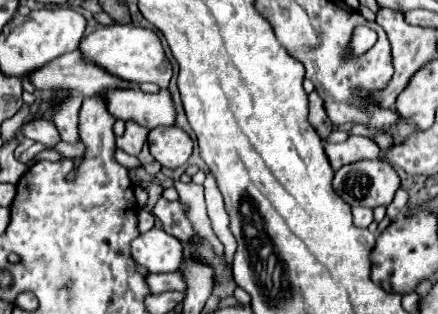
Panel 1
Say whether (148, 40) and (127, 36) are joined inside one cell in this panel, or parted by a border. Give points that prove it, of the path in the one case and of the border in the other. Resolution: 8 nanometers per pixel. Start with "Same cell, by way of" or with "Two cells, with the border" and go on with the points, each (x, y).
Same cell, by way of (137, 39)

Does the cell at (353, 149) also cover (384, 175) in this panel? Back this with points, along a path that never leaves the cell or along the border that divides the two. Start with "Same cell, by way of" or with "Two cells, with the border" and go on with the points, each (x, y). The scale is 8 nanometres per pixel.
Two cells, with the border (335, 172), (339, 171), (344, 165), (347, 165), (348, 163), (353, 163), (364, 159), (374, 160), (379, 159), (383, 156)

